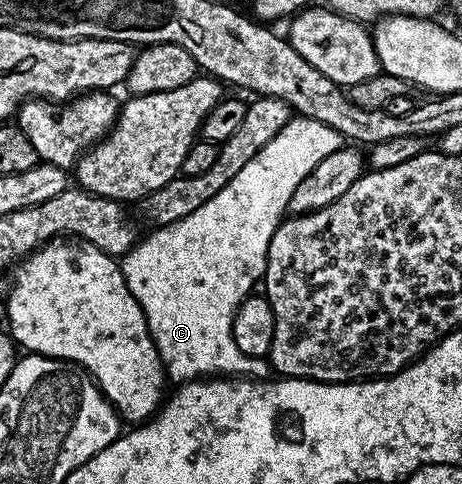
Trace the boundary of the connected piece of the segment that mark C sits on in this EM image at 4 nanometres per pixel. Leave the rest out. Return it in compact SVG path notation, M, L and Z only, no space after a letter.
M292 117L291 122L285 124L285 128L281 128L281 132L277 132L277 136L273 136L273 140L269 140L269 144L265 144L265 148L261 148L261 152L257 152L257 156L253 156L253 160L249 160L249 164L245 164L245 168L241 168L241 172L237 172L237 176L233 176L233 180L229 180L229 184L225 184L225 188L221 188L221 192L217 192L217 196L213 196L213 200L208 200L206 204L201 204L201 208L197 208L197 212L185 216L185 220L177 220L172 226L161 226L152 229L152 234L144 242L142 239L122 259L121 265L123 275L127 281L127 287L132 296L139 301L139 306L147 318L147 329L151 331L151 337L155 339L155 347L159 357L163 360L165 374L170 381L172 378L175 384L182 384L196 380L207 380L212 376L234 376L252 380L267 380L272 377L273 371L268 359L245 356L245 352L241 352L241 348L237 348L237 344L231 335L237 308L254 291L251 289L260 285L263 273L267 267L269 240L273 240L273 232L278 228L281 221L281 214L278 214L275 210L270 210L267 205L270 204L272 198L273 201L279 202L280 207L285 208L289 204L289 196L293 196L293 188L297 188L297 184L301 184L301 180L305 180L305 176L309 176L309 172L313 172L313 168L317 168L317 164L321 164L321 160L325 160L325 156L329 156L331 152L337 152L343 145L345 145L344 138L333 128L329 128L329 124L321 124L312 118Z

